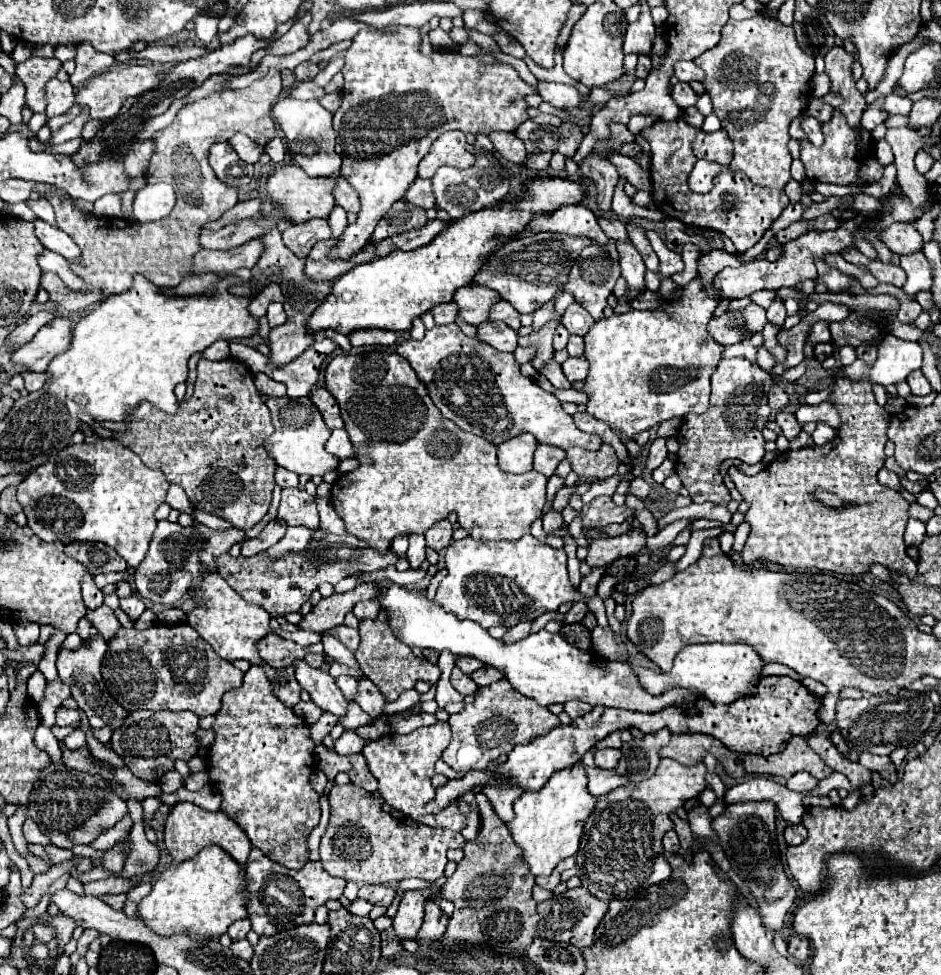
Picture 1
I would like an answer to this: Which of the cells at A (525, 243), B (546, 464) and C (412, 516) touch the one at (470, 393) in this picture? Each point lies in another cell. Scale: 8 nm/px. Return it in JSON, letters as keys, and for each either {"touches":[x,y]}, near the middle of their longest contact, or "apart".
{"A":"apart","B":{"touches":[553,445]},"C":{"touches":[437,407]}}

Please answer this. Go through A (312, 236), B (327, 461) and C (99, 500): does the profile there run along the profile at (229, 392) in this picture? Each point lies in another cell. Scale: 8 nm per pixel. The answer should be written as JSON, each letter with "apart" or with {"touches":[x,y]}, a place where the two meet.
{"A":"apart","B":{"touches":[270,435]},"C":{"touches":[141,460]}}

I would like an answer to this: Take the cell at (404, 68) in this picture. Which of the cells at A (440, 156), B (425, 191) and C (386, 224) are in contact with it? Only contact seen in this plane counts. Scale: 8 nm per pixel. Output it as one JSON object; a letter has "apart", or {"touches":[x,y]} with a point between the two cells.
{"A":{"touches":[433,142]},"B":{"touches":[409,187]},"C":{"touches":[383,216]}}

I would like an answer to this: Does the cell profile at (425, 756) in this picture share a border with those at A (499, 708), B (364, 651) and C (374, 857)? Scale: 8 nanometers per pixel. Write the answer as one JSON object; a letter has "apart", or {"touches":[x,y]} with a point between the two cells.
{"A":{"touches":[449,740]},"B":"apart","C":{"touches":[416,821]}}

